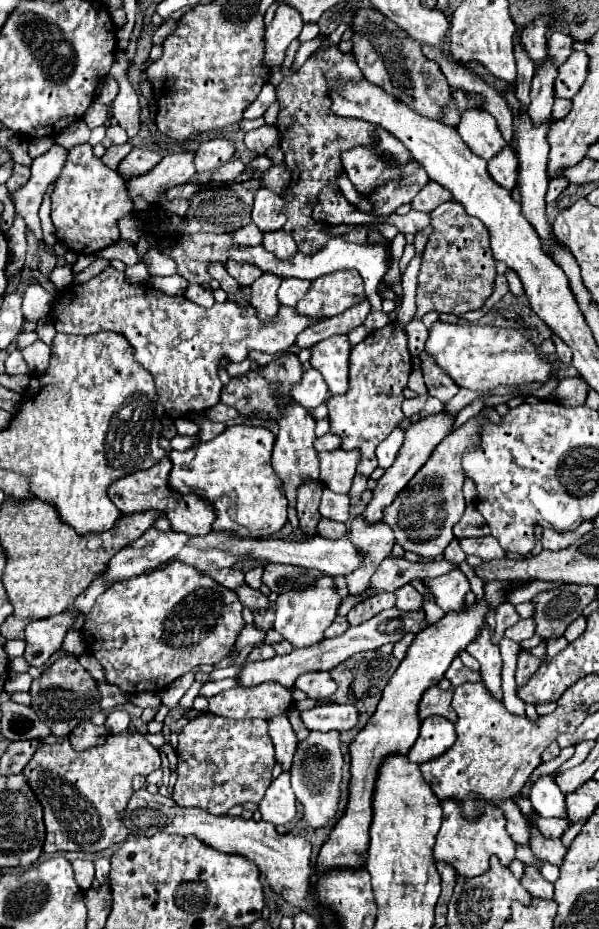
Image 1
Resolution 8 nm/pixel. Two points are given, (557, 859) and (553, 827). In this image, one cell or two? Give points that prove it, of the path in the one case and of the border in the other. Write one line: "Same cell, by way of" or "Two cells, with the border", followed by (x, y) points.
Two cells, with the border (531, 823), (535, 827), (537, 827), (537, 829), (544, 835), (544, 838), (555, 840), (561, 839)

